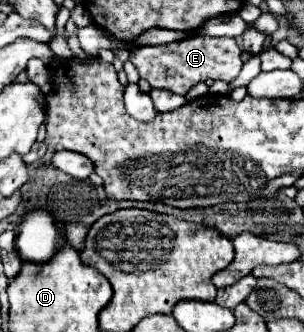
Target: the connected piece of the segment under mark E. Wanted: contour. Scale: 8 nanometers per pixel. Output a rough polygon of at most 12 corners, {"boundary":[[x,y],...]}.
{"boundary":[[191,35],[133,47],[129,61],[151,87],[187,95],[243,67],[235,39]]}

